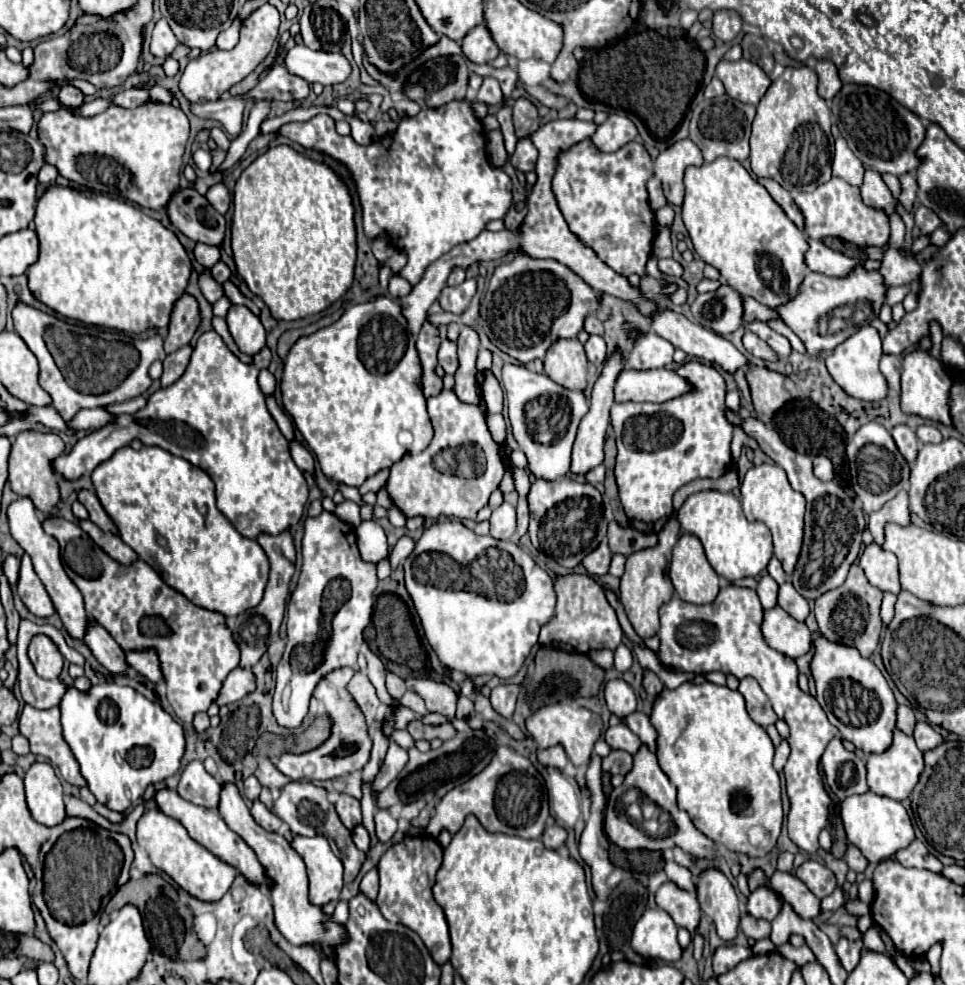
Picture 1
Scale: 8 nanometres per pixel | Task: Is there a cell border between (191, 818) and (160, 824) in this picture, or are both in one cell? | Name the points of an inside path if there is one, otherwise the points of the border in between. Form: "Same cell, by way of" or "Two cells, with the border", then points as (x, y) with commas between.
Two cells, with the border (157, 807), (165, 815), (179, 821), (197, 843), (203, 845), (205, 849), (211, 851), (221, 861), (232, 865), (238, 871), (238, 874)

